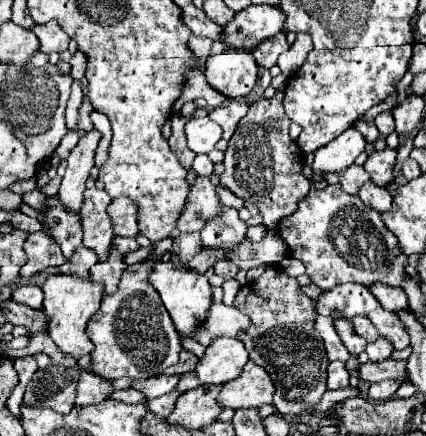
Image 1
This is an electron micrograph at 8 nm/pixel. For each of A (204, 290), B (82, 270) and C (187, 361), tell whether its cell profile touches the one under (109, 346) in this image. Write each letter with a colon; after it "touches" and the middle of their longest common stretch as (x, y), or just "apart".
A: touches (161, 300)
B: apart
C: touches (173, 364)

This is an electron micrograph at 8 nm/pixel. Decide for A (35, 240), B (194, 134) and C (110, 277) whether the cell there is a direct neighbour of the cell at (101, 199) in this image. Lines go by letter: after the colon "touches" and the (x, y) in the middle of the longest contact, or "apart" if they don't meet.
A: apart
B: apart
C: touches (107, 256)

